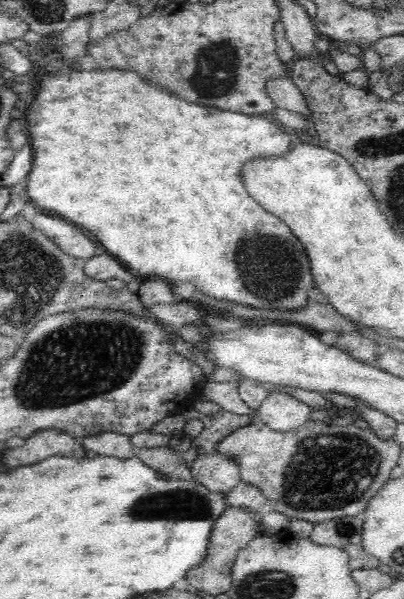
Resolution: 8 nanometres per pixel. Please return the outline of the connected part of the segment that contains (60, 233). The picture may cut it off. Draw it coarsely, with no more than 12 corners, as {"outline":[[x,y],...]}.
{"outline":[[38,213],[32,218],[66,254],[98,254],[96,244],[68,221]]}

